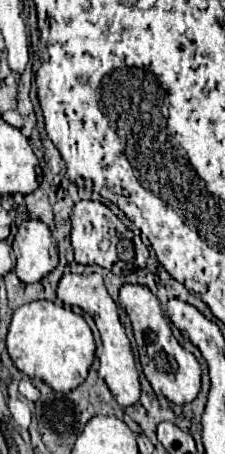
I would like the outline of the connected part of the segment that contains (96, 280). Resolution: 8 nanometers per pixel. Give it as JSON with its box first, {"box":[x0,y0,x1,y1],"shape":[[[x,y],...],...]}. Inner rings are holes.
{"box":[57,274,141,408],"shape":[[[63,274],[63,278],[59,280],[59,286],[57,286],[57,298],[63,304],[79,306],[87,314],[93,316],[93,320],[95,320],[95,324],[97,324],[97,328],[101,332],[101,342],[103,342],[103,354],[99,358],[99,362],[101,362],[99,364],[99,376],[105,380],[111,394],[115,396],[115,400],[123,408],[135,404],[139,400],[141,386],[139,386],[139,374],[135,370],[131,342],[129,342],[129,338],[125,334],[125,328],[119,322],[117,306],[113,302],[113,298],[109,296],[101,274]]]}

